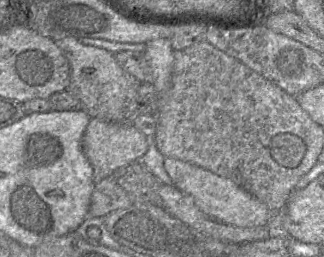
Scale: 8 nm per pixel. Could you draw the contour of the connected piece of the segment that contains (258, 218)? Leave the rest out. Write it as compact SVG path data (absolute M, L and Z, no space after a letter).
M170 157L164 158L164 168L177 189L192 196L202 212L218 221L232 226L249 228L266 226L272 216L265 204L230 179Z

